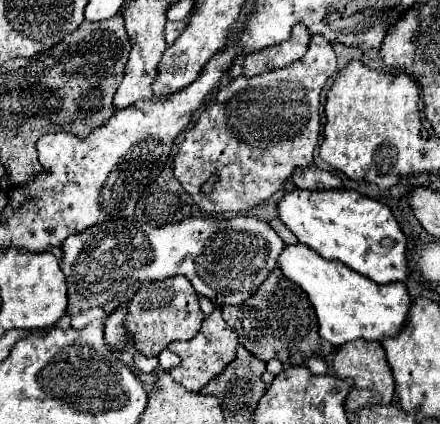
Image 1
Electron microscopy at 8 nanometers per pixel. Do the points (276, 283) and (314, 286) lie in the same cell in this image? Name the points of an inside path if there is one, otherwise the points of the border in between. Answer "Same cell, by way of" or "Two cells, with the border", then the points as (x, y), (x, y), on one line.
Two cells, with the border (278, 265), (282, 268), (283, 274), (288, 279), (291, 279), (306, 292), (318, 318), (321, 339), (329, 341), (332, 345), (335, 345), (336, 349)

